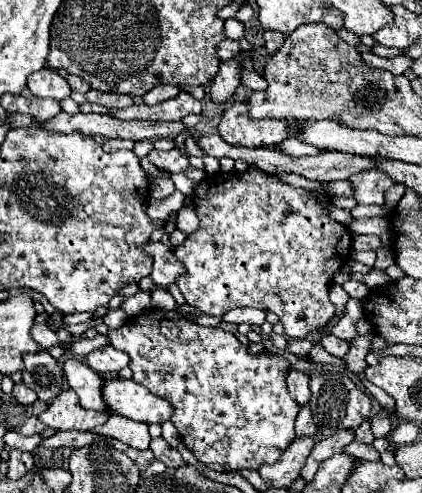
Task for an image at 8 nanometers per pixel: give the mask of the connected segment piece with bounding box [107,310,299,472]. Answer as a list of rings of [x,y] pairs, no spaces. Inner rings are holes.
[[[149,310],[141,316],[127,318],[121,328],[107,336],[115,350],[129,354],[133,380],[173,406],[171,422],[175,424],[181,442],[207,468],[215,472],[257,470],[261,464],[277,462],[295,440],[295,416],[299,404],[287,392],[285,378],[289,362],[285,358],[271,352],[251,356],[231,332],[199,326],[175,310]]]

